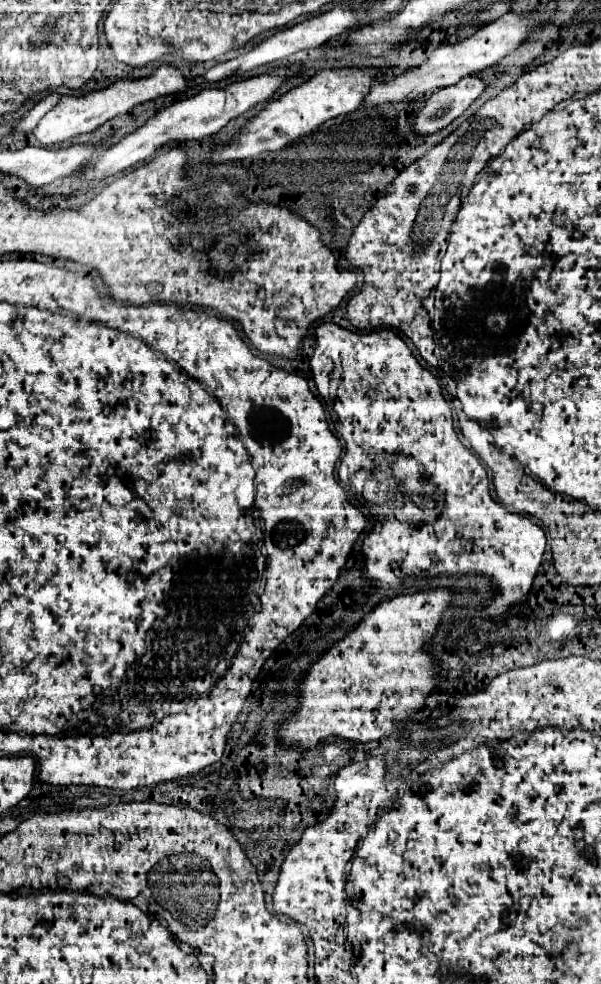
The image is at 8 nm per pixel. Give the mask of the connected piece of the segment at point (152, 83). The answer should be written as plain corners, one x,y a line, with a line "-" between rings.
162,64
154,70
154,74
146,76
146,78
116,80
106,88
90,90
90,92
82,92
82,94
70,92
70,94
64,94
60,104
38,122
38,126
34,128
34,136
46,146
62,144
74,136
98,130
102,124
106,124
114,116
124,114
126,110
132,110
134,106
138,106
142,102
156,100
158,96
166,96
166,94
180,94
186,88
188,88
188,80
184,78
182,70
178,66
172,66
172,64

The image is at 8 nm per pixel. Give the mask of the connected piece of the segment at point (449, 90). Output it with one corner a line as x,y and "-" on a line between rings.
466,76
458,84
446,86
430,96
426,106
412,120
412,128
420,136
428,136
452,124
480,94
486,90
486,80
480,76

